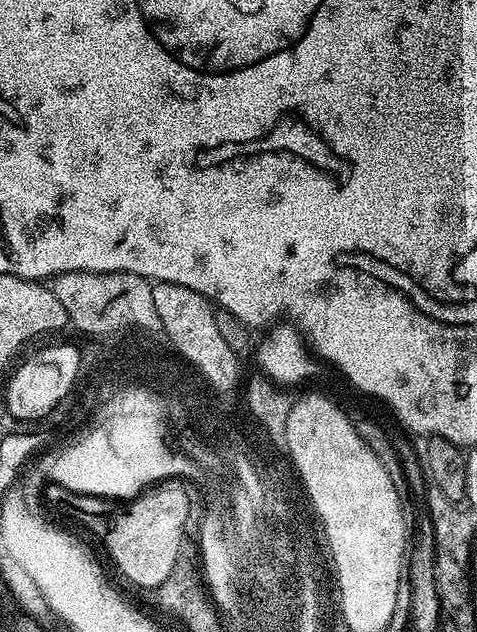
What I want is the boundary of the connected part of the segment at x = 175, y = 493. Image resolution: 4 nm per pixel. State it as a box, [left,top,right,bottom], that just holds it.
[44,484,189,588]

